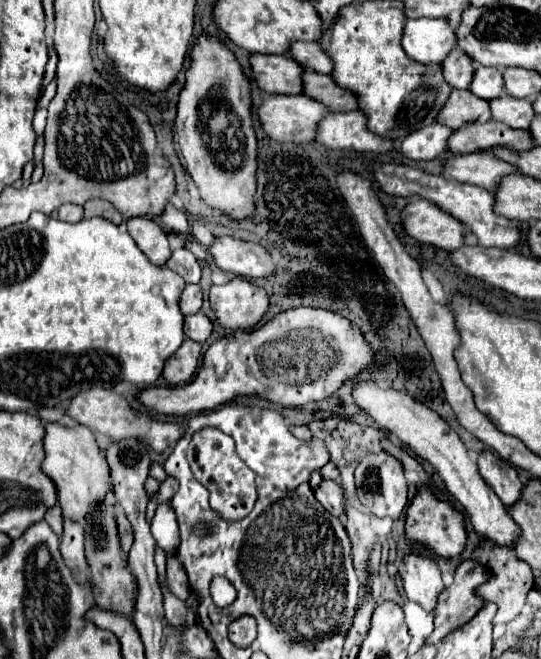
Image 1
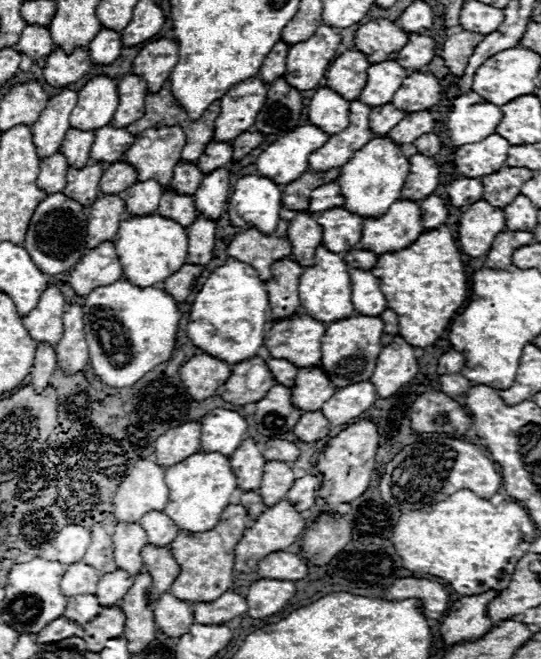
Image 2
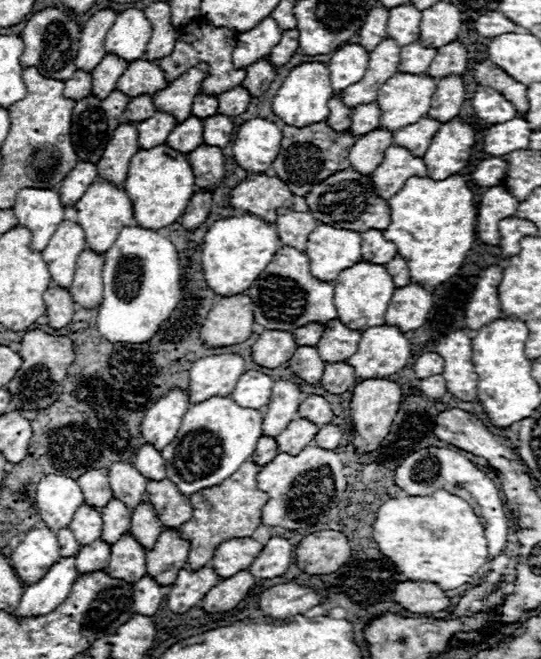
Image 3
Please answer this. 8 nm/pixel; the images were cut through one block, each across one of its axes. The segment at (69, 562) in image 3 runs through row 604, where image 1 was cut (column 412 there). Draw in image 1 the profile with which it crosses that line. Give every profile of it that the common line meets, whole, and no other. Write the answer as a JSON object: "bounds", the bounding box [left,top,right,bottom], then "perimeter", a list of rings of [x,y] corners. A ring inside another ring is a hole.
{"bounds":[402,18,456,64],"perimeter":[[[410,18],[406,20],[402,46],[406,54],[422,64],[442,62],[456,42],[456,30],[448,20]]]}

